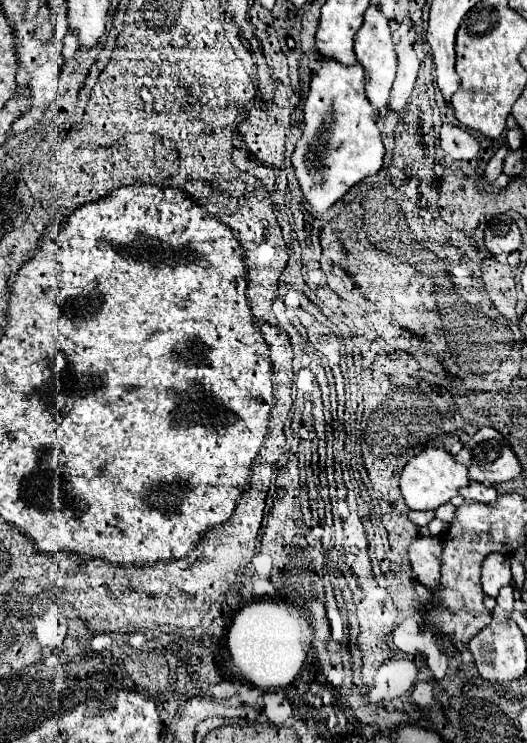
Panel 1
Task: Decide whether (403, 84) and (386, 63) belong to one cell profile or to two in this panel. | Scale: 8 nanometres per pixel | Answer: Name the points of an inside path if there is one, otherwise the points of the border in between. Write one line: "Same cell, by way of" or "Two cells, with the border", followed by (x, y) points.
Two cells, with the border (387, 110), (391, 89), (397, 74), (398, 67), (398, 57), (393, 41), (394, 28)

